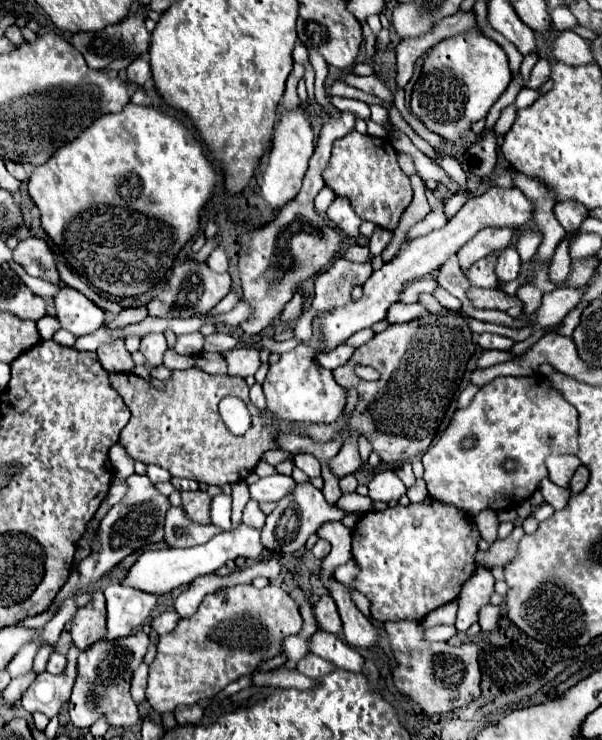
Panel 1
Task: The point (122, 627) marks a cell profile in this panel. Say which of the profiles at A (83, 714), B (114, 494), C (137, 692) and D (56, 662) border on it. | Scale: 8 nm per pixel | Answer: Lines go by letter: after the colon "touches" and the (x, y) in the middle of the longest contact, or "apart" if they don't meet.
A: touches (123, 637)
B: apart
C: apart
D: apart

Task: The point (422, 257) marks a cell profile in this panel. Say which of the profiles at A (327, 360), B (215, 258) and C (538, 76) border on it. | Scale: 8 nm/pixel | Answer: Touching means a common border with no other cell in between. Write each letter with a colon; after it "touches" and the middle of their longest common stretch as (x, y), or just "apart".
A: touches (334, 346)
B: apart
C: apart

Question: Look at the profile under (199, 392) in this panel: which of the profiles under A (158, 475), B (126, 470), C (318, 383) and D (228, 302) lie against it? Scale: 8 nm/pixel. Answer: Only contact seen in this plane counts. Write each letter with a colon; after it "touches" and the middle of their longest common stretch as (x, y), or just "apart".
A: touches (163, 468)
B: touches (126, 451)
C: touches (275, 420)
D: apart

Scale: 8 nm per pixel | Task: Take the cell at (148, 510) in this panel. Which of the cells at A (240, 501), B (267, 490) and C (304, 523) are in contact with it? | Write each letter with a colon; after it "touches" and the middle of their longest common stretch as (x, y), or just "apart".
A: apart
B: apart
C: apart

